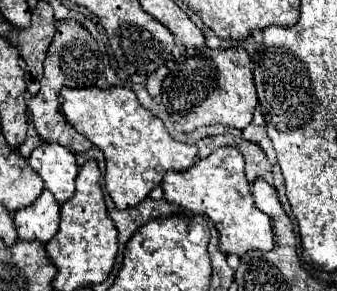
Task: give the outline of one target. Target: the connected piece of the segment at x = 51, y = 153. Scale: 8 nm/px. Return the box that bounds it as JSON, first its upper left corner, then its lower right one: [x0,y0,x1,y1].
[29,144,77,204]

